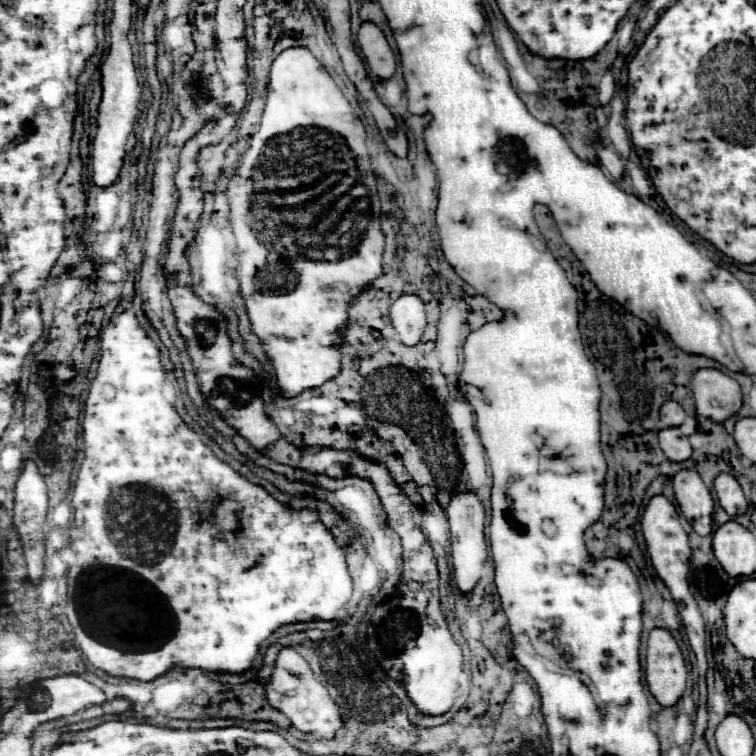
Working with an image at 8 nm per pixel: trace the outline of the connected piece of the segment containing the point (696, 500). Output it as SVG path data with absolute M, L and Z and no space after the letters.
M680 470L674 478L674 494L684 518L692 524L694 532L708 536L712 532L714 500L702 478L694 470Z

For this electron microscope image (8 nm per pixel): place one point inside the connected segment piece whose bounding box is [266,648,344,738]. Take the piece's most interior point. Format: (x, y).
(292, 689)

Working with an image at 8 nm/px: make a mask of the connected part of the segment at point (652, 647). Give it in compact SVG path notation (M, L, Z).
M654 628L646 654L646 684L660 706L674 706L686 688L686 664L668 630Z

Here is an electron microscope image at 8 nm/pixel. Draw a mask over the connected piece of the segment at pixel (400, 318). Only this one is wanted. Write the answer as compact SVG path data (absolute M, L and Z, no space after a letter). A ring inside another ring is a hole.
M414 294L400 296L390 308L390 320L400 342L406 346L416 346L426 328L426 314L422 300Z

